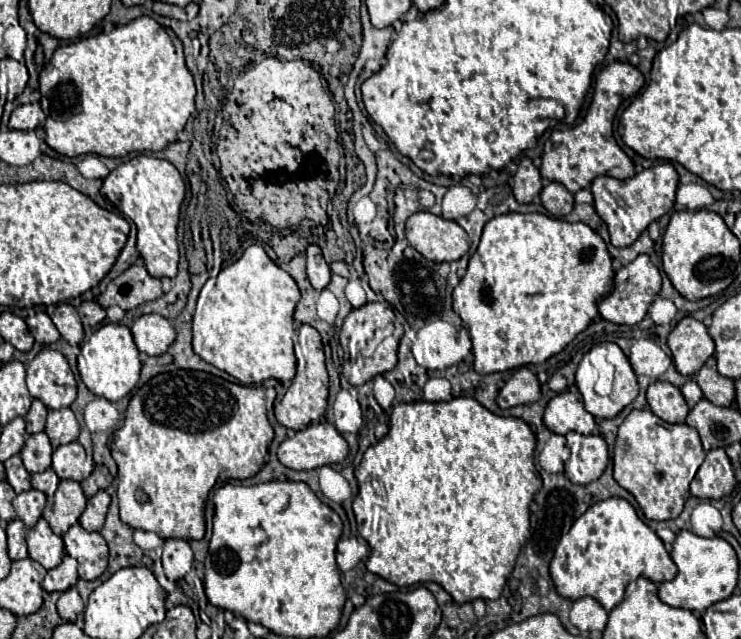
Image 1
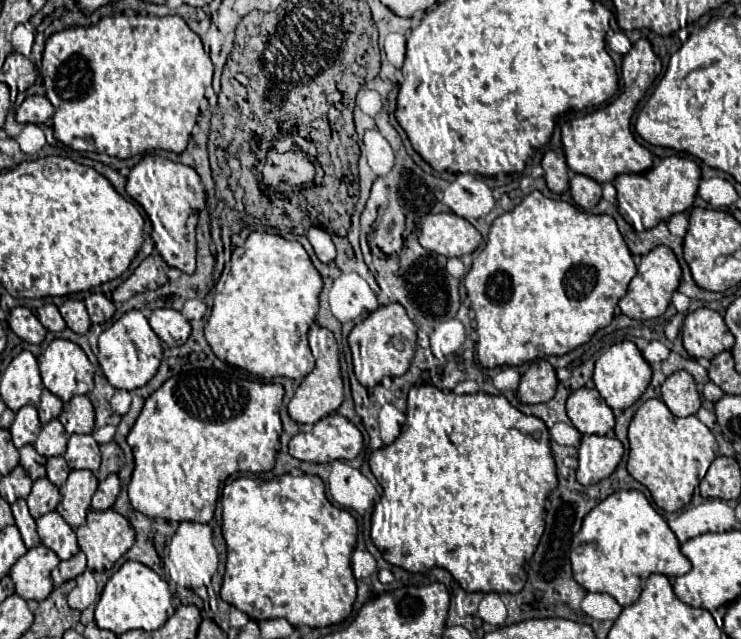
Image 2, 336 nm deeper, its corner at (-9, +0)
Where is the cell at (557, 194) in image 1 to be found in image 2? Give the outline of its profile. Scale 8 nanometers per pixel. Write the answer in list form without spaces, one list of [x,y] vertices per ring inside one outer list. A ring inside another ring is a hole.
[[[574,174],[570,180],[570,194],[578,206],[582,206],[584,210],[590,210],[600,202],[602,186],[588,176]]]

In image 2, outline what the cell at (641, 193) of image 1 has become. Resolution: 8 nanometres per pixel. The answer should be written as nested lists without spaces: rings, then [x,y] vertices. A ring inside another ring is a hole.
[[[668,156],[658,166],[642,172],[642,174],[620,174],[614,182],[618,190],[618,202],[628,202],[642,216],[644,228],[654,228],[658,222],[668,220],[672,214],[686,212],[692,208],[696,190],[700,184],[700,166],[682,156]]]

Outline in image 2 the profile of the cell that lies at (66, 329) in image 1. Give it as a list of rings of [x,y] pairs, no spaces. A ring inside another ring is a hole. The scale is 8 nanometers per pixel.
[[[66,298],[62,304],[60,304],[60,314],[64,316],[66,324],[70,330],[78,332],[78,334],[86,334],[88,328],[90,328],[90,318],[88,318],[88,312],[86,312],[86,306],[82,300],[76,300],[76,298]]]

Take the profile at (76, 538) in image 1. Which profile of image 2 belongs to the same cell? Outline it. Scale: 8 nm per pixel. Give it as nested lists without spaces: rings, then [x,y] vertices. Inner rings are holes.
[[[108,508],[104,512],[90,510],[88,512],[88,522],[84,526],[76,528],[76,534],[78,534],[80,550],[88,556],[88,568],[94,570],[94,572],[110,570],[126,554],[126,550],[132,548],[132,544],[136,540],[136,534],[134,534],[132,526],[128,524],[128,520],[112,508]]]

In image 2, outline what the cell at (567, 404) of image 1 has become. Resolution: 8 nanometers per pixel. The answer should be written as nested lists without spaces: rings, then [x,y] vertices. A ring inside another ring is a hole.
[[[580,388],[566,402],[572,424],[582,434],[604,436],[614,428],[614,414],[594,388]]]

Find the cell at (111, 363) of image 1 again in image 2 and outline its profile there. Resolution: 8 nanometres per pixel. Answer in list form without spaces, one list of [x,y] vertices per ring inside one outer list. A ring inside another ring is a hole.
[[[140,310],[126,312],[108,330],[104,330],[98,338],[98,350],[98,362],[108,382],[118,390],[128,392],[144,386],[156,374],[162,360],[162,342]]]

